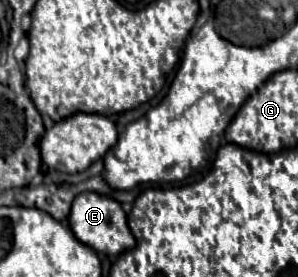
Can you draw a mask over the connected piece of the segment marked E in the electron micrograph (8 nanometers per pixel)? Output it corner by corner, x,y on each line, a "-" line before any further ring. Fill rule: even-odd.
93,192
79,194
75,198
75,204
71,206
69,224
71,224
71,232
75,234
75,238
79,242
87,244
89,248
93,248
95,252
117,256
121,252
135,248
135,238
131,236
131,230
127,228
127,216
125,216
123,208
119,206
119,202
115,202
107,196
99,196

